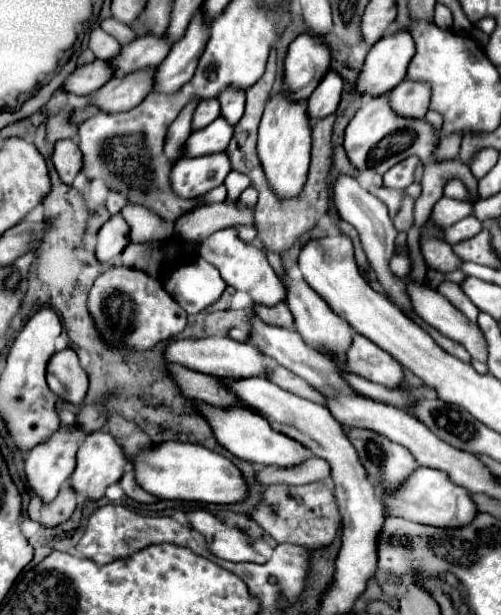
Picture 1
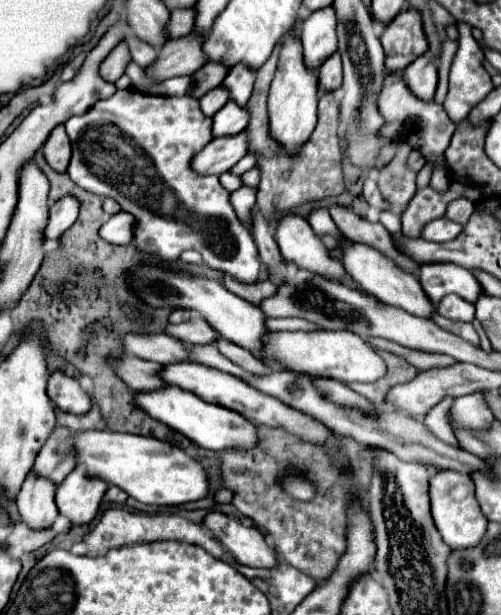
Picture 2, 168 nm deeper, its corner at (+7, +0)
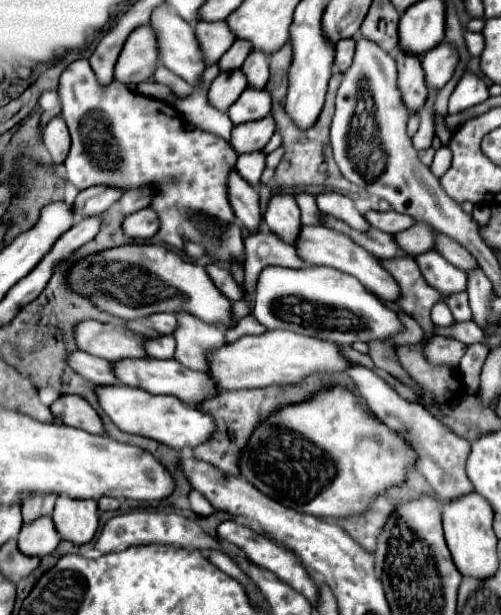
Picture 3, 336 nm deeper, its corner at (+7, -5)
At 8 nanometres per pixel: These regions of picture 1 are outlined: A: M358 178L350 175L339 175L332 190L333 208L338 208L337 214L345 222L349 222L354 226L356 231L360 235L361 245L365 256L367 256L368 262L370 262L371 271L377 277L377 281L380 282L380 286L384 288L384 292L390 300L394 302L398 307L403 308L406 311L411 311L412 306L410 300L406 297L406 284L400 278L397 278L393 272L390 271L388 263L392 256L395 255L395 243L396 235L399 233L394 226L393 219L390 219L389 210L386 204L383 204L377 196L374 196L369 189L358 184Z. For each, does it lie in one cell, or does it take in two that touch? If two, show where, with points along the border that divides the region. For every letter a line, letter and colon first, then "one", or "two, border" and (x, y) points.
A: one

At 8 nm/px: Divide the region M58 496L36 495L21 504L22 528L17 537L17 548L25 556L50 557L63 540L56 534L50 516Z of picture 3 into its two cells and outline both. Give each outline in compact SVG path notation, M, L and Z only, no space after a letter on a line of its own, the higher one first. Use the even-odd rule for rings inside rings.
M36 495L25 498L21 504L22 524L30 524L36 519L52 516L54 505L58 496L55 495Z
M49 517L36 519L30 524L22 524L17 537L17 548L25 556L50 557L57 551L54 550L55 547L62 543L63 540L56 534L55 525Z

